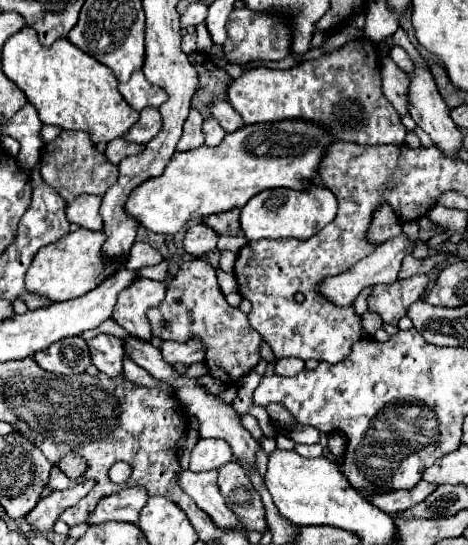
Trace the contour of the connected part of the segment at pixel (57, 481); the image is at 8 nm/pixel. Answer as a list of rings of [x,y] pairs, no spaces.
[[[53,467],[51,469],[51,475],[49,475],[49,483],[47,483],[47,487],[51,489],[51,491],[63,491],[63,489],[71,489],[71,487],[75,487],[79,481],[73,481],[73,479],[69,479],[63,471],[59,471],[57,467]]]

